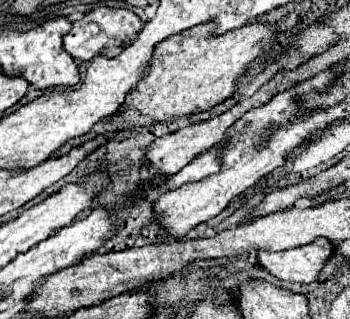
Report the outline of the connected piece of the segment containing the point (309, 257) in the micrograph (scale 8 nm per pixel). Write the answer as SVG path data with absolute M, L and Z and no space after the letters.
M318 237L318 241L312 241L310 245L286 249L282 253L258 251L258 263L278 279L312 283L330 253L332 243L326 237Z

